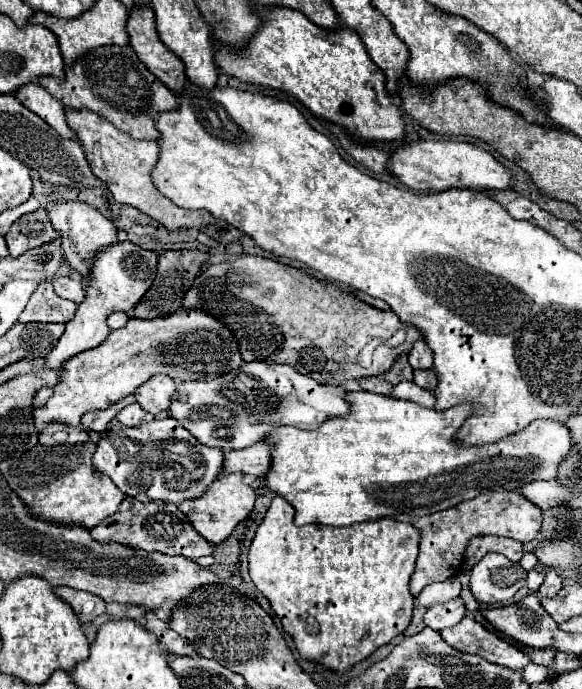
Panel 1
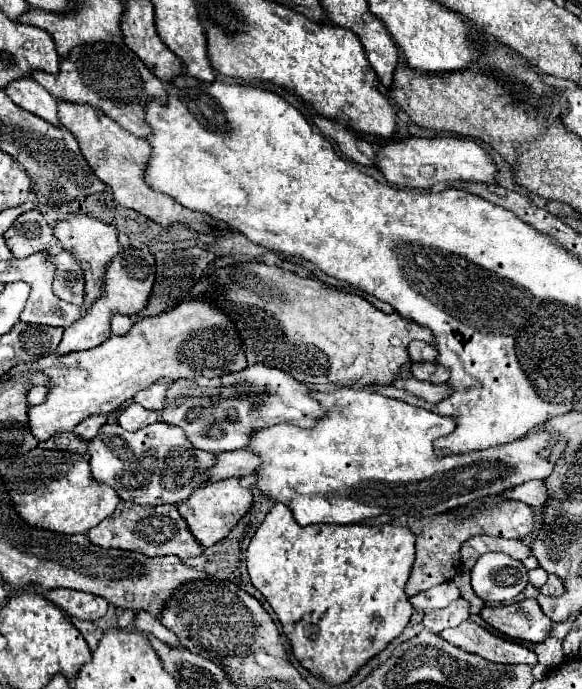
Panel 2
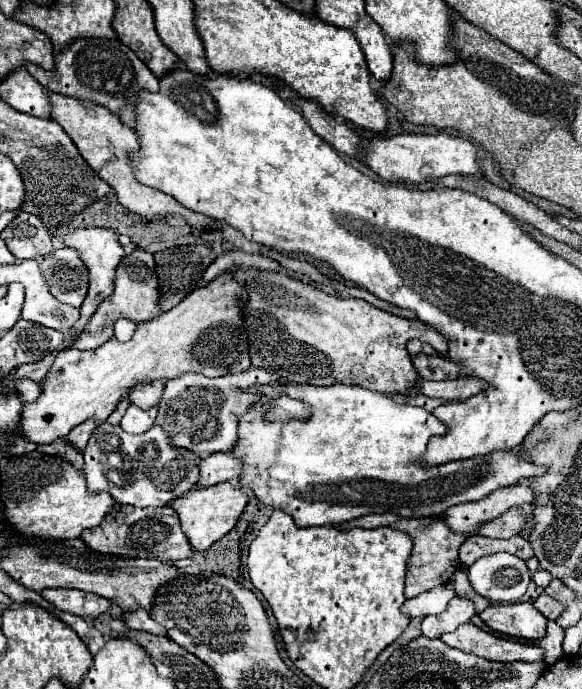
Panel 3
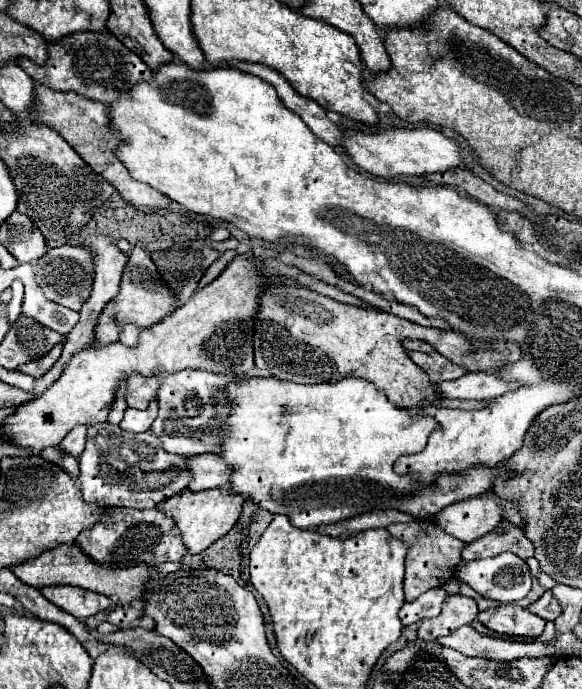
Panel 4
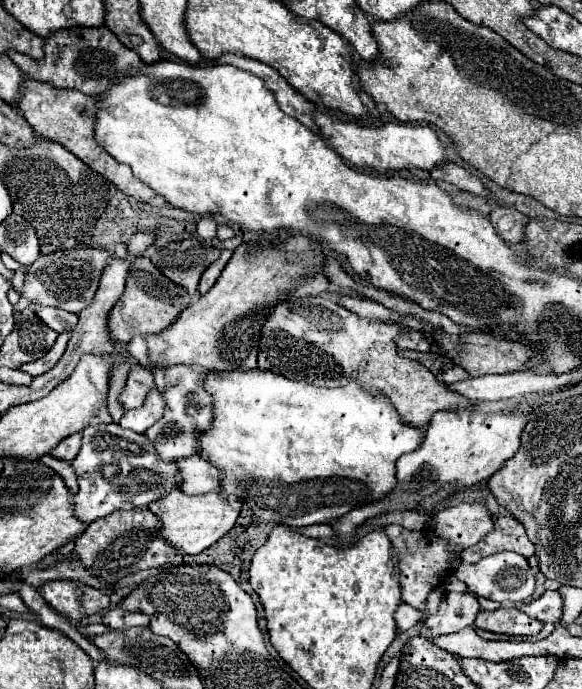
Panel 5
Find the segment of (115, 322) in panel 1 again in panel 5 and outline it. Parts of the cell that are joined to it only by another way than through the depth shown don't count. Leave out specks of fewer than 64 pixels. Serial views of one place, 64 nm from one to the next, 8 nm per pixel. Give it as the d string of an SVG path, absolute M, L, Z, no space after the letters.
M136 336L136 338L132 338L132 342L130 344L126 344L126 348L128 348L128 352L142 364L142 366L150 366L150 362L148 362L148 346L146 346L146 340L144 338L140 338L140 336Z

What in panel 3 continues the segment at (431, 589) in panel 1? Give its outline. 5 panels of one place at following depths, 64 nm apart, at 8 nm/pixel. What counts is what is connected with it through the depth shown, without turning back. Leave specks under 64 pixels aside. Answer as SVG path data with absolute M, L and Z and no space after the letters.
M450 584L438 586L438 588L432 588L432 590L426 590L424 594L416 596L412 600L406 600L404 606L402 606L402 612L408 618L426 618L426 616L432 616L432 614L440 614L444 610L444 606L454 596L456 596L456 592Z

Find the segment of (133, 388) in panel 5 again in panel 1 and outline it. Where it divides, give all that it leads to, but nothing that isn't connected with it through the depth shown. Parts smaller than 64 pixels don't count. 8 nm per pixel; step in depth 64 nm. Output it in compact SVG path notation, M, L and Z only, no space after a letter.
M156 376L156 378L148 380L144 386L140 386L140 390L136 390L134 398L144 410L158 416L168 410L168 402L170 402L174 390L176 390L176 384L172 378Z

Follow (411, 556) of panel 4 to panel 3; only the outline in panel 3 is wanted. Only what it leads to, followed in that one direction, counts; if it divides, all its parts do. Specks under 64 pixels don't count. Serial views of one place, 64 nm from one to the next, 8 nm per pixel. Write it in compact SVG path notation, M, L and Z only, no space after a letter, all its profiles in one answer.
M402 518L394 522L390 528L408 534L414 542L412 554L408 558L408 570L406 570L406 598L414 598L430 588L450 582L452 574L460 568L458 548L466 540L462 534L448 530L442 518Z

